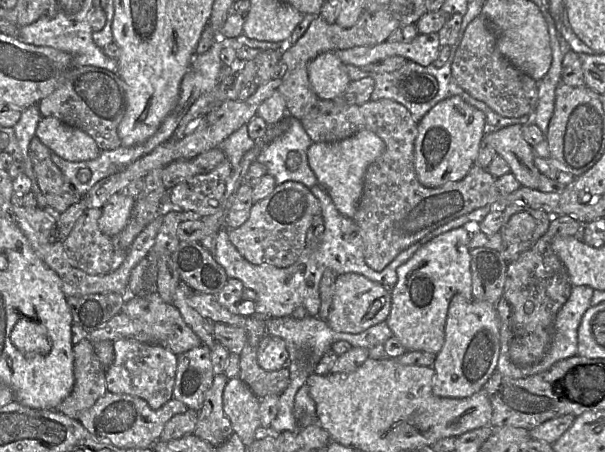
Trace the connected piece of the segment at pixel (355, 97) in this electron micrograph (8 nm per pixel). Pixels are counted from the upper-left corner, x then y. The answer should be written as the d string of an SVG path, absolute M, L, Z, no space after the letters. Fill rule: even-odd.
M371 77L351 81L346 90L335 99L320 99L318 109L321 113L335 114L344 107L362 105L370 100L374 85L375 82Z

